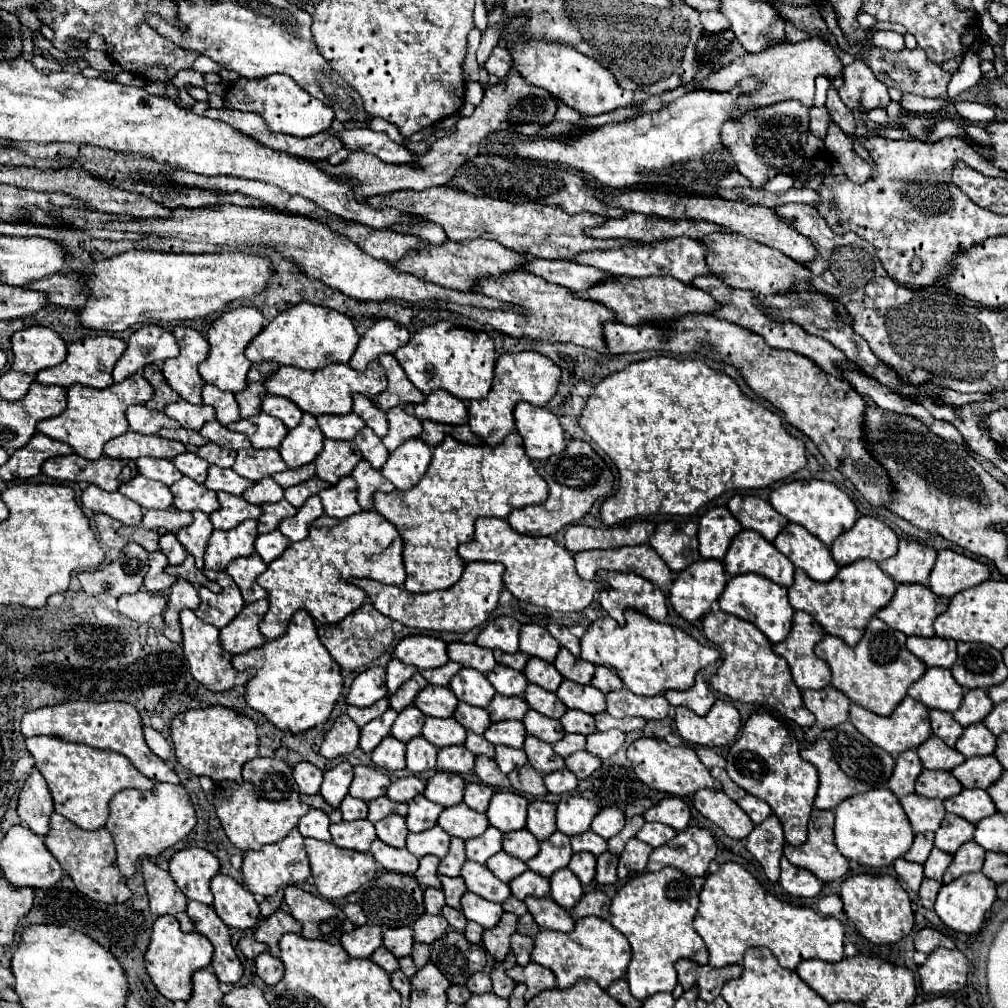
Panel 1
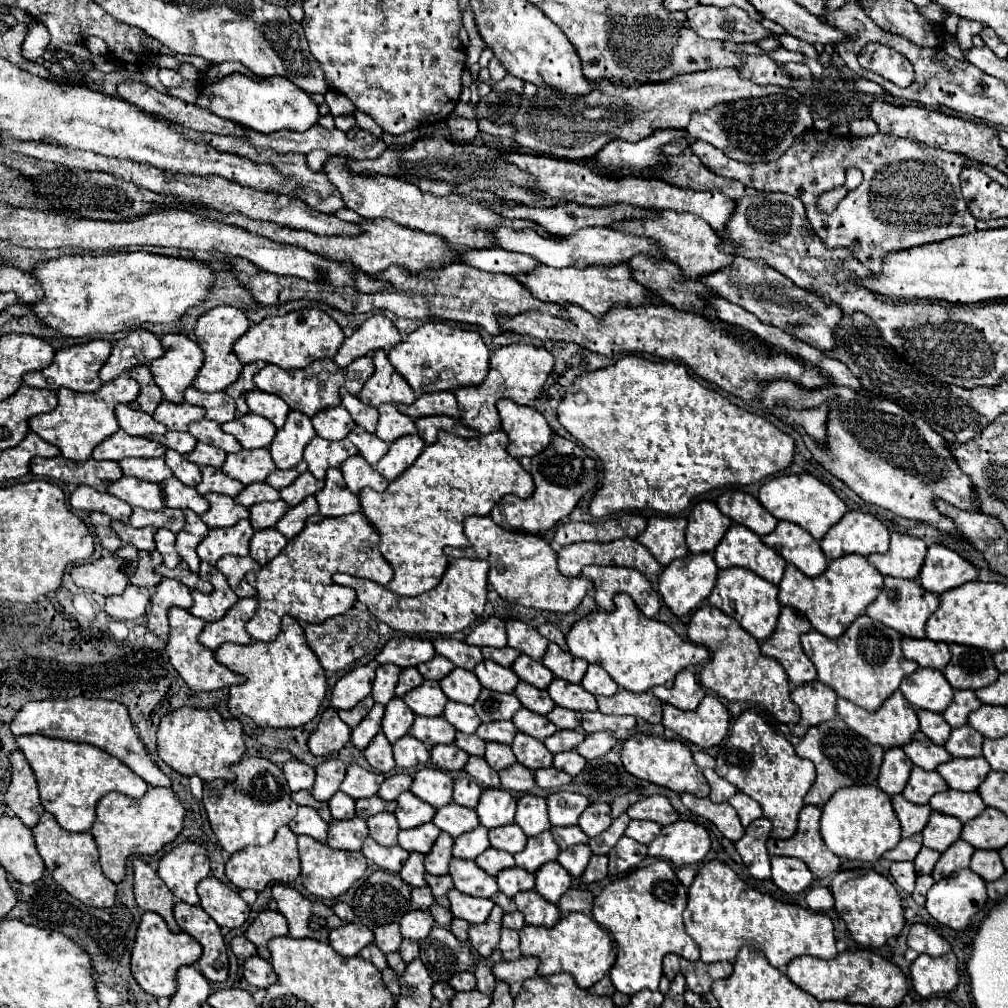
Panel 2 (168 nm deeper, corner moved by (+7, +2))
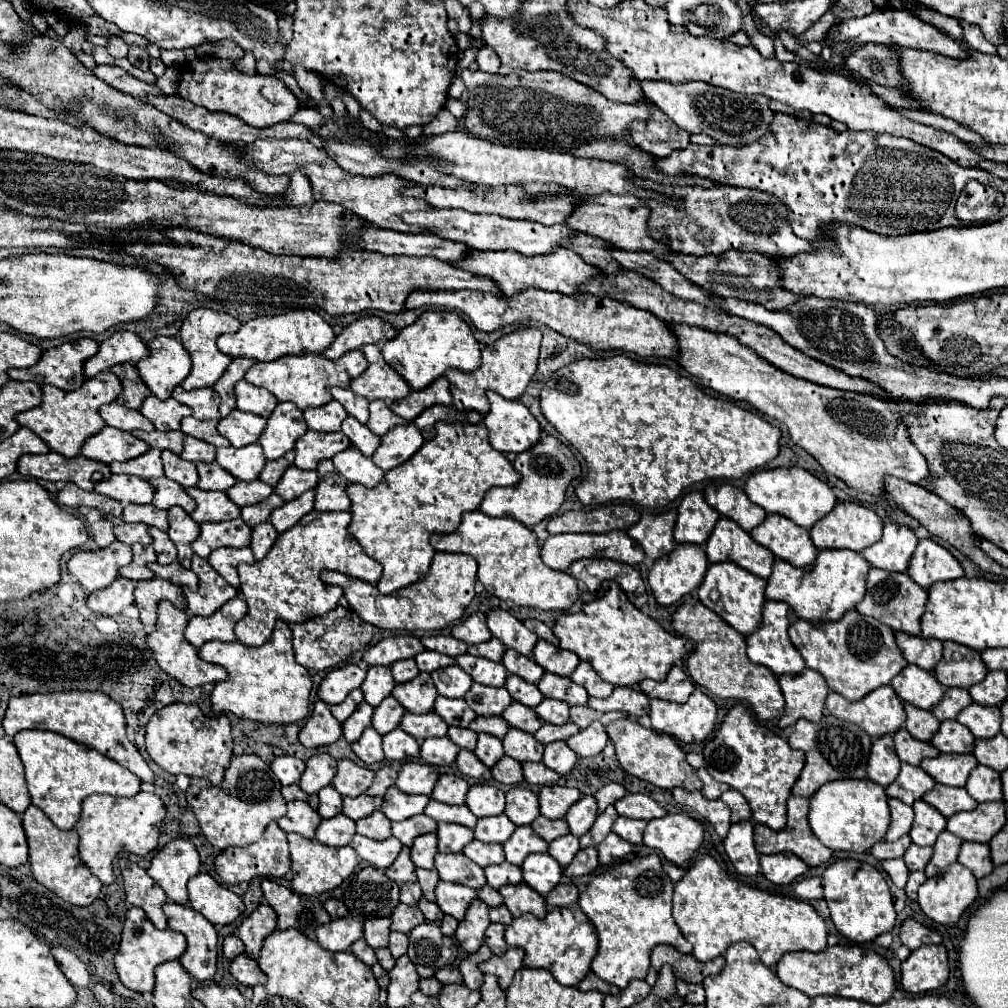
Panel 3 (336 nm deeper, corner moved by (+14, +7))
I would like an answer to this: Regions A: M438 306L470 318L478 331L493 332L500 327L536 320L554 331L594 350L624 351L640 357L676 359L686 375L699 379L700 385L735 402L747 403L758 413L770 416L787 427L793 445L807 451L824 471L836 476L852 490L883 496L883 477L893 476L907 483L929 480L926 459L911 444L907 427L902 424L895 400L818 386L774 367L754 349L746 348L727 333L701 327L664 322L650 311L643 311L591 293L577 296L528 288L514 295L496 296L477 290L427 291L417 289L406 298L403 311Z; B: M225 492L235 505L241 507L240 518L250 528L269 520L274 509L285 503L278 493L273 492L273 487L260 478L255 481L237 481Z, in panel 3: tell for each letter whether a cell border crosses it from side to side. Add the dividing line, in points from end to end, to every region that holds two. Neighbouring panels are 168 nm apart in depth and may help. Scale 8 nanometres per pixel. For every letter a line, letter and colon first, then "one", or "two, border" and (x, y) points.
A: two, border (667, 323), (677, 342), (677, 359)
B: two, border (273, 492), (255, 504), (241, 507)

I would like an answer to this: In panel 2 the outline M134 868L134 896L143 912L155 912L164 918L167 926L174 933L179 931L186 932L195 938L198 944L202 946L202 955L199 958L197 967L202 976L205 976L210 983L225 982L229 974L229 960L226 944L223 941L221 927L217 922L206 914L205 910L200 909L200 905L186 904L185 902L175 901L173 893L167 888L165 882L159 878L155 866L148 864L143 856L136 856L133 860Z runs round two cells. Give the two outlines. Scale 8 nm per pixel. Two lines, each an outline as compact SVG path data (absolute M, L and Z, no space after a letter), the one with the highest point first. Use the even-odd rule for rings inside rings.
M143 856L133 860L134 896L143 912L155 912L164 918L167 926L174 933L179 933L181 927L174 917L175 899L165 882L159 878L155 866L148 864Z
M175 901L174 917L181 931L195 938L202 946L202 955L197 967L210 983L225 982L229 974L229 960L221 927L200 909L200 905Z

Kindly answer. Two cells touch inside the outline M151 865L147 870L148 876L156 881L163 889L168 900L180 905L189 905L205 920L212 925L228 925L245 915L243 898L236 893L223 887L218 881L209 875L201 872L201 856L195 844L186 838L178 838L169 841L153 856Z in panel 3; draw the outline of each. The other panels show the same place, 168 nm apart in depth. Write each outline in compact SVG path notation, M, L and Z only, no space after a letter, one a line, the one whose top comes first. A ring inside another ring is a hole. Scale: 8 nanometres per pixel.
M186 838L169 841L153 856L148 876L163 889L168 900L188 905L187 883L201 870L201 856Z
M199 871L187 883L189 906L212 925L228 925L245 915L243 898Z

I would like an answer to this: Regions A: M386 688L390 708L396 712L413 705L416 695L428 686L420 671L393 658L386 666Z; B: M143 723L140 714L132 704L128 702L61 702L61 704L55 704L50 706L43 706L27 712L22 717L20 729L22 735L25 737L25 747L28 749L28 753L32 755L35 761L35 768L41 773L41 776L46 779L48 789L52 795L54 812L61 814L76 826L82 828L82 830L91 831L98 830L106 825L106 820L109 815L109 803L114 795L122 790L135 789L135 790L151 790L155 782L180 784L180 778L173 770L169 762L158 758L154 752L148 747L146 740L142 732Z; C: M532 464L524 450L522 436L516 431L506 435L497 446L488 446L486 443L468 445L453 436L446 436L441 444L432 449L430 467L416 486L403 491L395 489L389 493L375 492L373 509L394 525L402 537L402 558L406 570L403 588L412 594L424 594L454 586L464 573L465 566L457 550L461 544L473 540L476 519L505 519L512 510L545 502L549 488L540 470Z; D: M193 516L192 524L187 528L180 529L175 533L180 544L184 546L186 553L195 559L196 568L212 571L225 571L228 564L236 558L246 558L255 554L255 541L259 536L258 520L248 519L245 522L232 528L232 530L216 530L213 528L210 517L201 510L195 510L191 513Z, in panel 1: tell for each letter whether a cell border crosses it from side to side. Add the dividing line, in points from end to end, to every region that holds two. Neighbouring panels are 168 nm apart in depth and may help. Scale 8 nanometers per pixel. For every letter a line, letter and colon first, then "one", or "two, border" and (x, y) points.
A: two, border (419, 671), (416, 671), (389, 697)
B: two, border (25, 738), (44, 734), (95, 748), (111, 749), (121, 753), (154, 782)
C: one
D: two, border (215, 529), (207, 539), (207, 546), (203, 554), (205, 568)

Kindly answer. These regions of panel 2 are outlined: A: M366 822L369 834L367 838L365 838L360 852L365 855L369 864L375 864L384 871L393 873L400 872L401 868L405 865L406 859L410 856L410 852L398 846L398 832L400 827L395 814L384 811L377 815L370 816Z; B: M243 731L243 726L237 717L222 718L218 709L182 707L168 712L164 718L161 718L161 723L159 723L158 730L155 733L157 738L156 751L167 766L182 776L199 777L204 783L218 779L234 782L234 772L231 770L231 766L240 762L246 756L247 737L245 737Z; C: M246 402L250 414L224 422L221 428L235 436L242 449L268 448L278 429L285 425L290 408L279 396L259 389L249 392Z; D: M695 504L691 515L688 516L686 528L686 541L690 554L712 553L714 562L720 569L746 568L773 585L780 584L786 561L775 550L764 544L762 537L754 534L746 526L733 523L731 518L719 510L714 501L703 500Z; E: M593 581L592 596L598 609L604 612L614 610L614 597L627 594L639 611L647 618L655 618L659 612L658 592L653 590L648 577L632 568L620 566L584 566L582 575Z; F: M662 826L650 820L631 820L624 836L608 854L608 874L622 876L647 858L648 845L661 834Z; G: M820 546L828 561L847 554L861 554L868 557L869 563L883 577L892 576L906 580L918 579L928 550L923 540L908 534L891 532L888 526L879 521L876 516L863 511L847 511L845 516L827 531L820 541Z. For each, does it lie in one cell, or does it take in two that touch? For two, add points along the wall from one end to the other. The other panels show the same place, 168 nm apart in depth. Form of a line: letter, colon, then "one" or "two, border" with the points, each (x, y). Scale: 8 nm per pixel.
A: two, border (367, 835), (370, 835), (383, 845), (397, 845)
B: one
C: two, border (250, 413), (262, 415), (278, 428)
D: two, border (734, 523), (724, 533), (714, 548), (713, 553)
E: one
F: two, border (624, 836), (627, 835), (647, 845)
G: two, border (891, 532), (889, 534), (888, 548), (883, 552), (876, 552), (867, 556)

